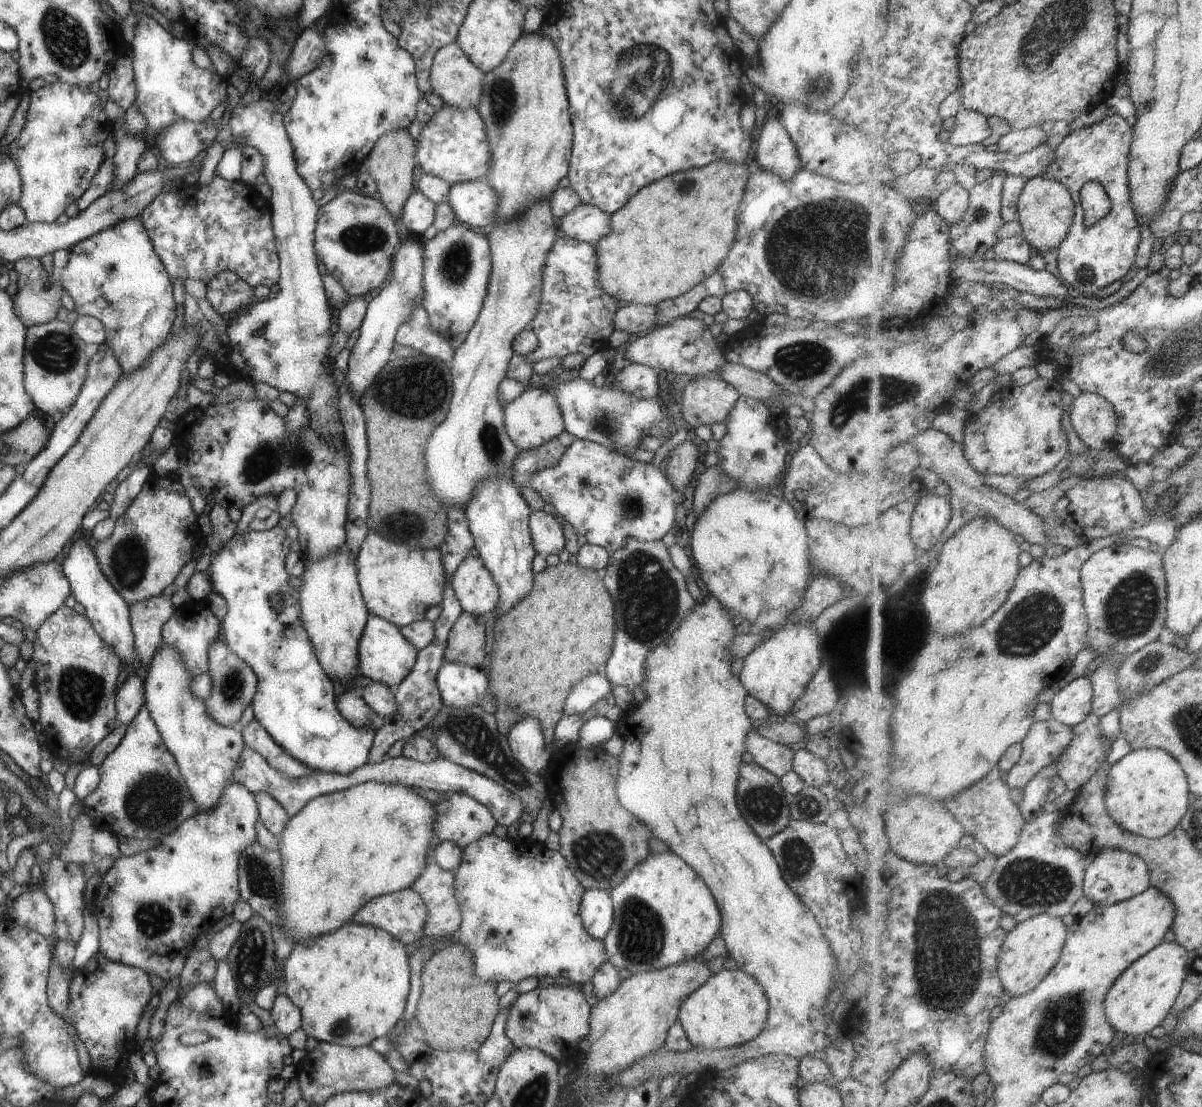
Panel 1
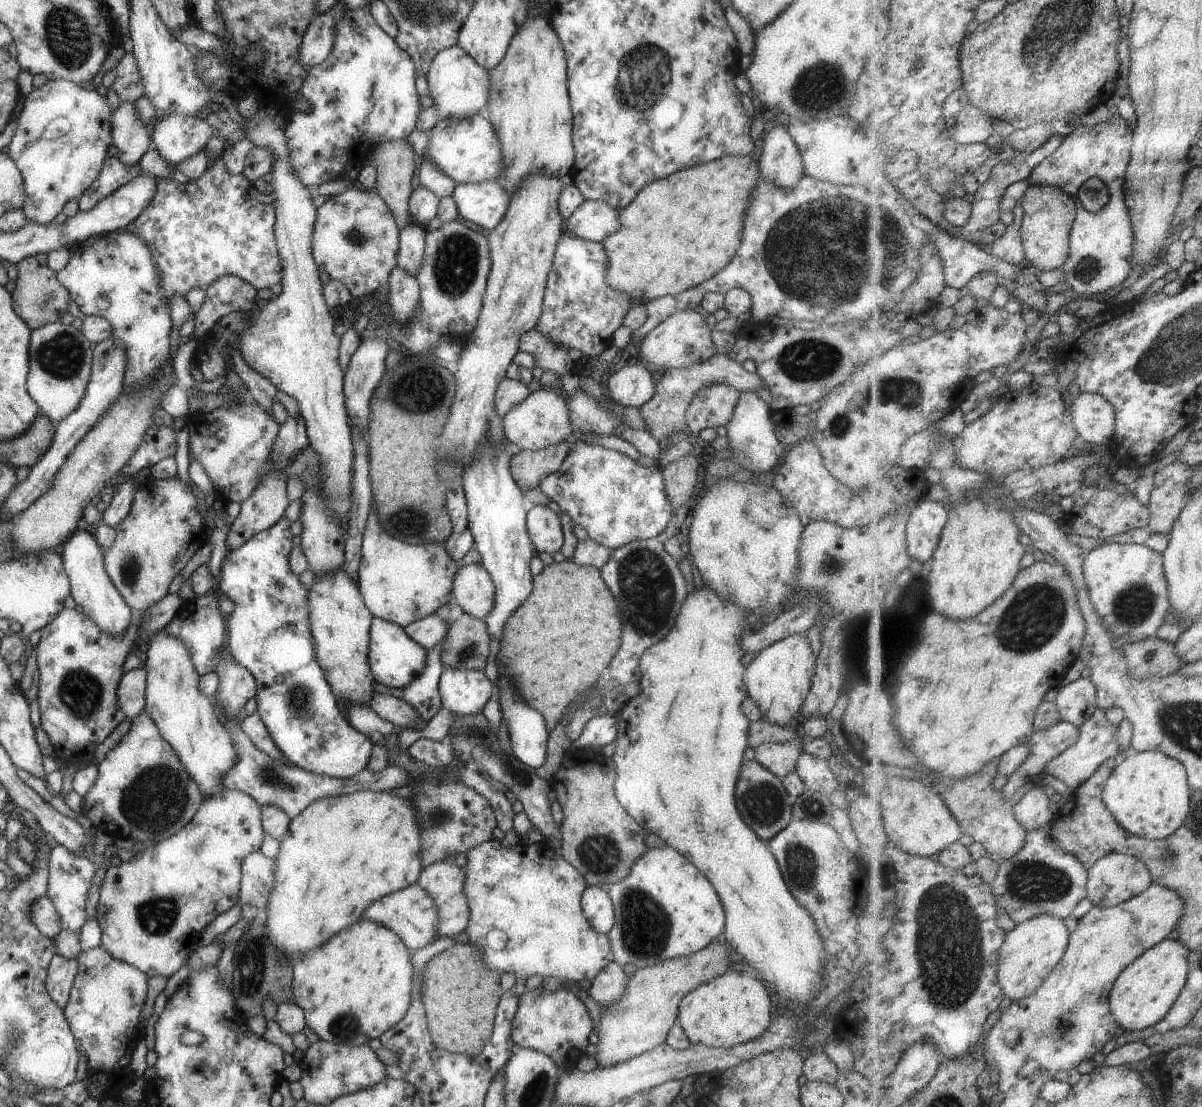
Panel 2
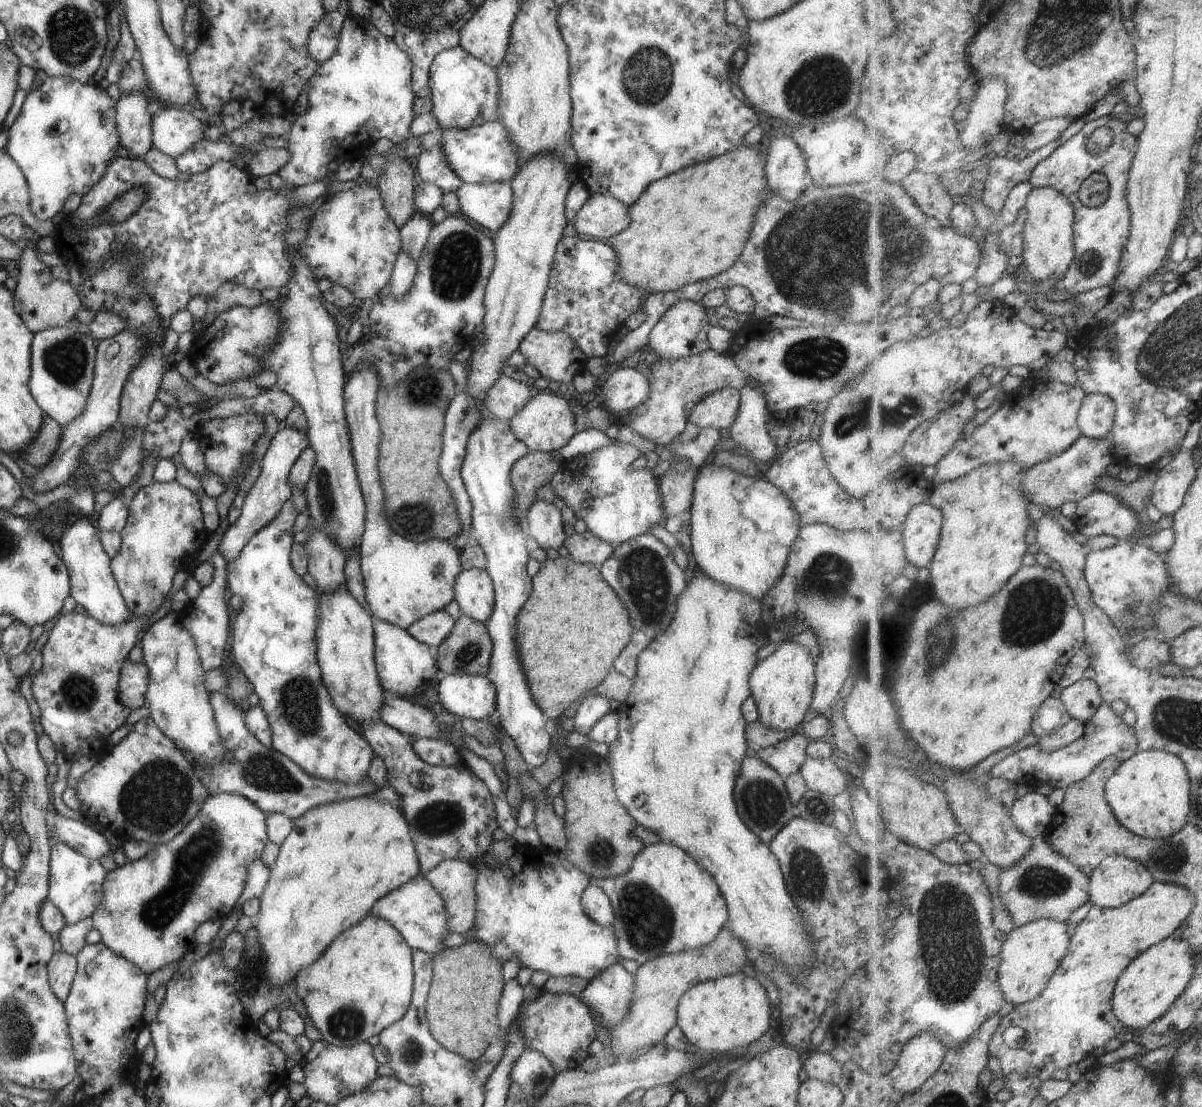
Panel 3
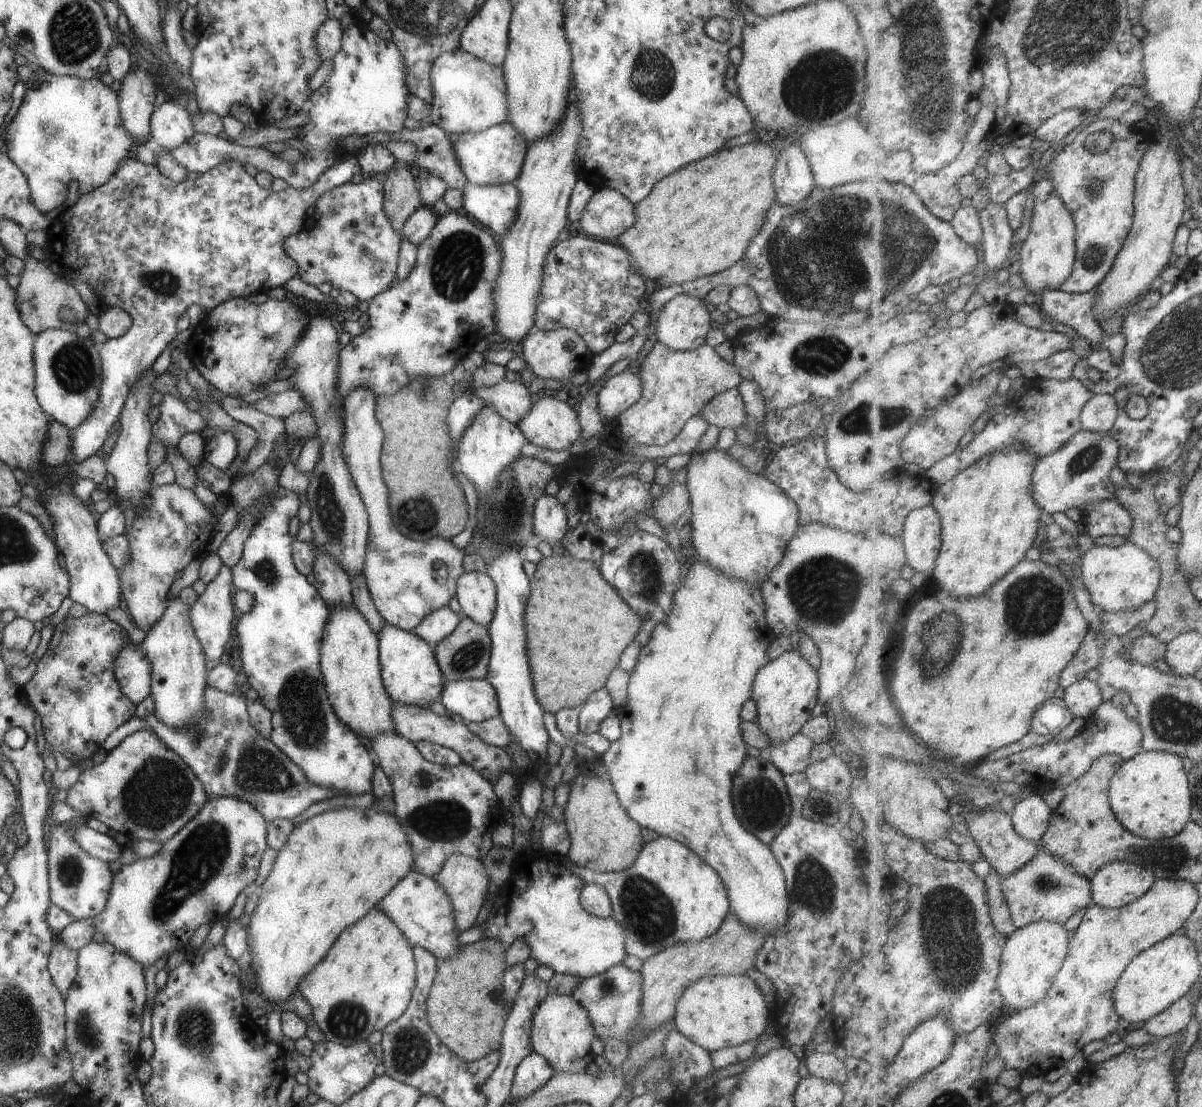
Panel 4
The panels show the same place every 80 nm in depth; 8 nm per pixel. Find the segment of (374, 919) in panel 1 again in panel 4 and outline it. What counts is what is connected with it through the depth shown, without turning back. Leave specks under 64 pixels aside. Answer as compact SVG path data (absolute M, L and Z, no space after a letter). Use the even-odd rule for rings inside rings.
M409 871L393 889L385 895L376 907L395 926L411 948L419 946L435 958L452 958L460 947L457 942L451 902L431 877Z

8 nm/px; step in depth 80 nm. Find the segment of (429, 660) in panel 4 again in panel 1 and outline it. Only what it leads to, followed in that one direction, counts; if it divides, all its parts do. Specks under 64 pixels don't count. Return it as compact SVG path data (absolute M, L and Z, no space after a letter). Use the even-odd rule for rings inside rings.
M375 615L365 621L358 644L358 665L361 674L372 681L394 689L412 671L417 649L401 634L394 624Z

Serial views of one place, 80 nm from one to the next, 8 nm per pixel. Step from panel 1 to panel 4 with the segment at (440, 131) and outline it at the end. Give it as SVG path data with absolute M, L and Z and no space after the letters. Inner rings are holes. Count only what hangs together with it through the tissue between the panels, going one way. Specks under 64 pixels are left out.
M498 123L478 132L465 132L449 136L453 156L461 174L471 185L497 185L513 183L519 175L521 164L528 148L517 130L507 123Z

